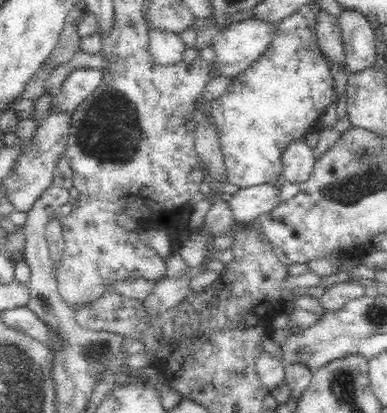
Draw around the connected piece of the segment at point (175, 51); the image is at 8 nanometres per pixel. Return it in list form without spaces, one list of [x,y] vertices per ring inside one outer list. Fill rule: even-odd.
[[[148,28],[146,51],[156,64],[176,64],[182,61],[182,52],[186,50],[183,40],[178,34],[165,29]]]

